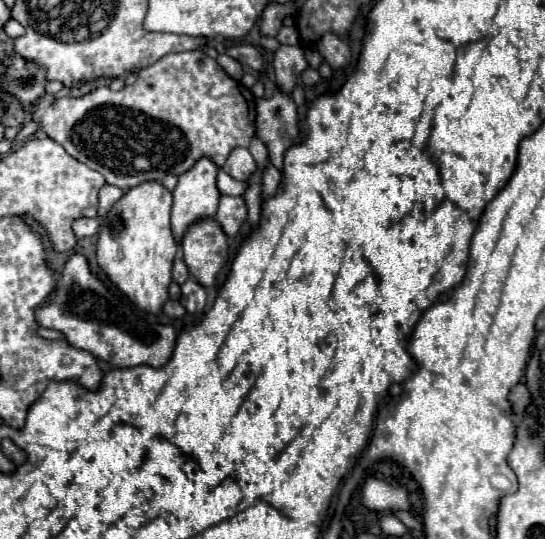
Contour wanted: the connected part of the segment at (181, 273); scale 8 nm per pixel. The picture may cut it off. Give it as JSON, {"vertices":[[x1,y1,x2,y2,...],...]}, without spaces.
{"vertices":[[179,256,179,258,175,260,175,264,173,264,173,280,175,280,177,284,183,284,187,278,189,278,189,270,187,270,183,258]]}

